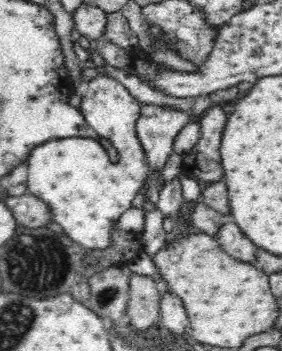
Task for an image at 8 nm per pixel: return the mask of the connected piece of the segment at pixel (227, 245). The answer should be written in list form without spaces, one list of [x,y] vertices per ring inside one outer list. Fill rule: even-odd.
[[[229,220],[221,228],[216,239],[220,247],[230,257],[254,265],[254,261],[256,261],[256,247],[252,245],[252,241],[248,241],[248,237],[242,235],[242,231],[238,229],[238,225],[234,225]]]

